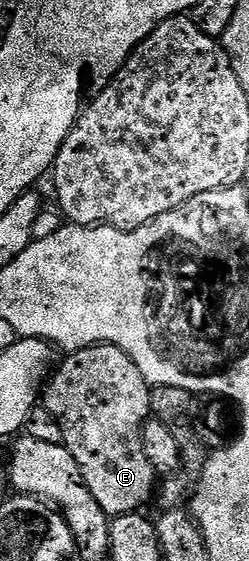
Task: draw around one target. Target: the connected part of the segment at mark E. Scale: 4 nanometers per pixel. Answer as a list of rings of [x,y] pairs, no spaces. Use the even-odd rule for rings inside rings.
[[[97,343],[71,352],[64,364],[51,372],[42,391],[42,405],[57,419],[62,429],[64,448],[72,454],[82,469],[84,484],[94,493],[94,501],[110,517],[130,515],[153,502],[158,491],[158,476],[154,465],[142,449],[144,422],[152,415],[153,388],[142,377],[138,365],[120,347],[112,343]]]

